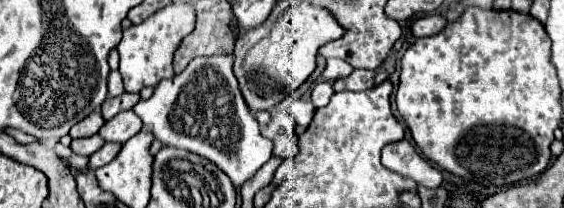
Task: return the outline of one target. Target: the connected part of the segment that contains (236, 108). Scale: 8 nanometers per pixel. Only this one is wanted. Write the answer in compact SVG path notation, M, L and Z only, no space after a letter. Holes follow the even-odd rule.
M228 53L196 57L180 75L160 81L154 95L148 101L140 101L134 111L142 119L144 129L150 129L164 145L180 147L210 159L232 179L234 187L240 187L272 157L272 141L260 133L260 125L240 93L232 63L234 57ZM186 85L190 89L188 97ZM216 99L218 105L214 105ZM210 131L212 139L208 139Z

